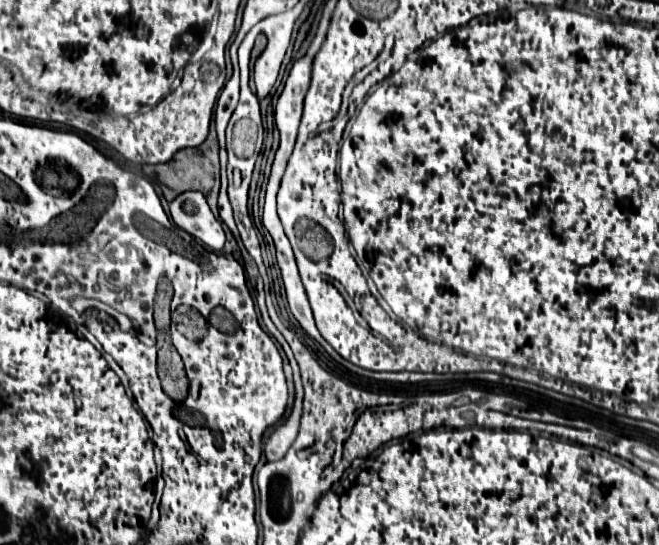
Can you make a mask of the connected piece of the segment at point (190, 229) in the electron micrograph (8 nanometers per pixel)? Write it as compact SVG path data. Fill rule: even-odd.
M187 191L171 201L171 217L175 225L213 251L221 251L225 245L225 231L211 213L203 193Z

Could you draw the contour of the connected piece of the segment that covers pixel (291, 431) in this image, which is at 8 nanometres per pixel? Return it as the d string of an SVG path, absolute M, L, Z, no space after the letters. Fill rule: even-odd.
M293 367L293 377L295 377L295 389L297 389L297 397L295 397L295 405L291 415L273 427L271 435L265 439L263 451L267 461L275 461L281 459L287 449L291 447L291 443L297 437L297 429L299 429L299 417L301 417L301 383L299 383L299 375L297 375L297 367Z

